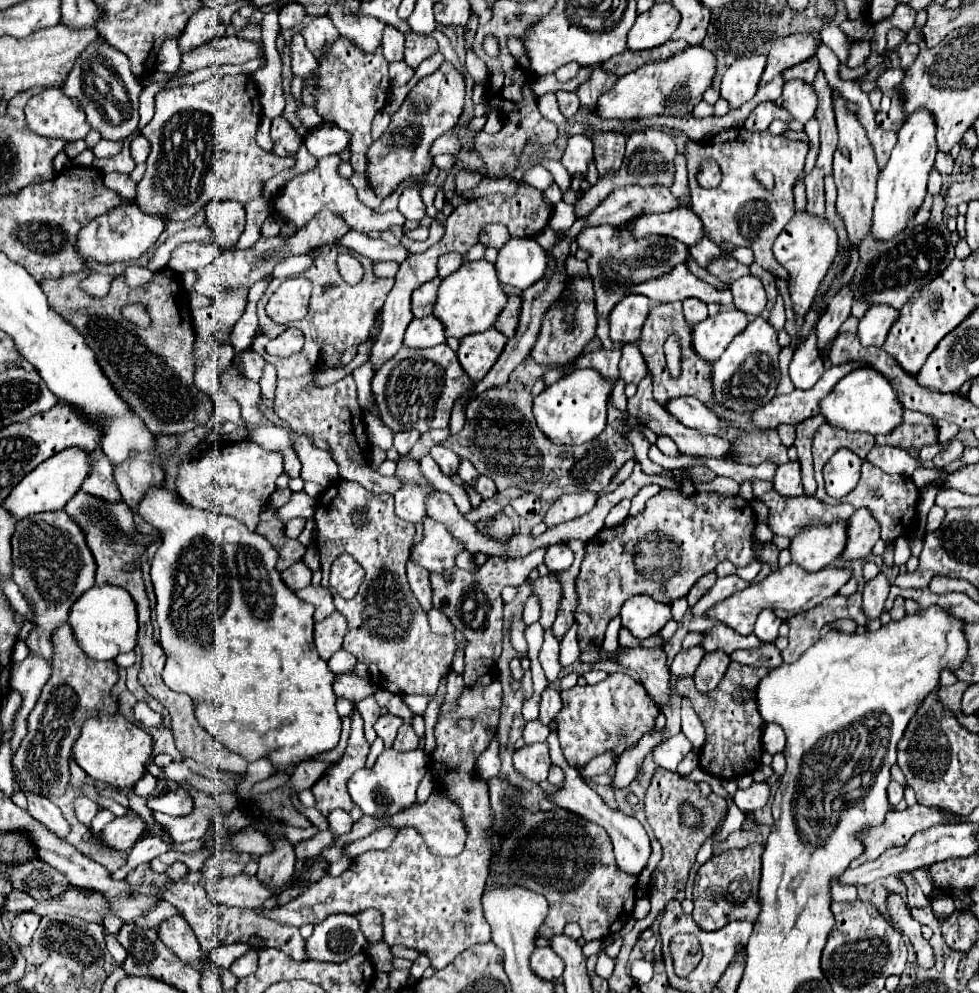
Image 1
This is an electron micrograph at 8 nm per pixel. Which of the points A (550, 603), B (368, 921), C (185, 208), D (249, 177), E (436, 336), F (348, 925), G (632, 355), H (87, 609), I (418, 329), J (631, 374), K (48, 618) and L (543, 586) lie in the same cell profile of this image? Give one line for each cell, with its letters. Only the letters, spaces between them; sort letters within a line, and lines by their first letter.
A L
B
C D
E I
F
G J
H
K

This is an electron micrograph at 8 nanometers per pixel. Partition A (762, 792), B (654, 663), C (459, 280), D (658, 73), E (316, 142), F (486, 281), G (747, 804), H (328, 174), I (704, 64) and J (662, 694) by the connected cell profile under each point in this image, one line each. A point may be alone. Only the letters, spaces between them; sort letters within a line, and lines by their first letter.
A G
B J
C F
D I
E
H

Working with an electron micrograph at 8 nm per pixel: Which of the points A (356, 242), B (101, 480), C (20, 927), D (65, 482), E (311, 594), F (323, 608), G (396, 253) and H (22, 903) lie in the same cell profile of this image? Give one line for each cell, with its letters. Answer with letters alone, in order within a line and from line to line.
A G
B
C
D
E F
H

